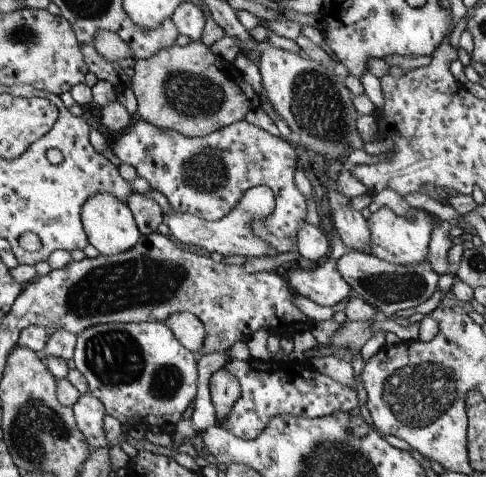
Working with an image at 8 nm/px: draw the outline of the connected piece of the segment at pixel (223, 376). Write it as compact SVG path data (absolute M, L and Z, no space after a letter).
M220 368L210 376L209 389L217 420L222 420L240 396L239 380L228 369Z

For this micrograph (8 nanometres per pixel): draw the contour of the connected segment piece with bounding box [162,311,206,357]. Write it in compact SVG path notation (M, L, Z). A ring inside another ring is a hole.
M190 311L172 313L163 322L174 333L176 340L196 357L203 352L206 334L204 323Z

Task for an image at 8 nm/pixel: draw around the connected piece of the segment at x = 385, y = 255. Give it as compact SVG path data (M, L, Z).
M382 205L379 208L373 206L372 214L367 219L371 236L369 248L372 255L397 265L426 261L434 217L428 211L416 207L410 207L409 212L415 213L414 222L396 215L388 206Z

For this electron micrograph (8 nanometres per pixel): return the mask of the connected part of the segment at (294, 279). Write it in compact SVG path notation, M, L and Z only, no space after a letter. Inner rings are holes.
M331 257L324 258L314 270L303 270L296 264L292 264L282 269L281 272L292 292L323 307L332 307L341 300L345 300L352 293L350 285L342 278L337 269L337 260Z

